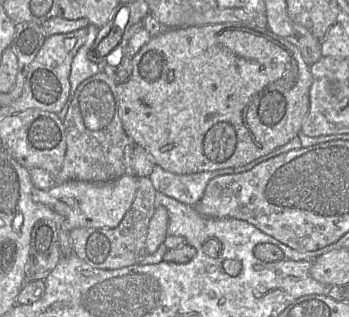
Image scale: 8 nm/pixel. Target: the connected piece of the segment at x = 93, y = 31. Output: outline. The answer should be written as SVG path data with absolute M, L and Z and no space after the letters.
M89 23L89 25L87 26L86 41L79 48L73 58L71 64L71 72L69 76L70 92L62 110L56 113L63 122L73 99L74 93L79 84L85 79L99 73L102 70L103 65L99 65L88 58L88 51L93 45L98 32L99 28L96 25Z

